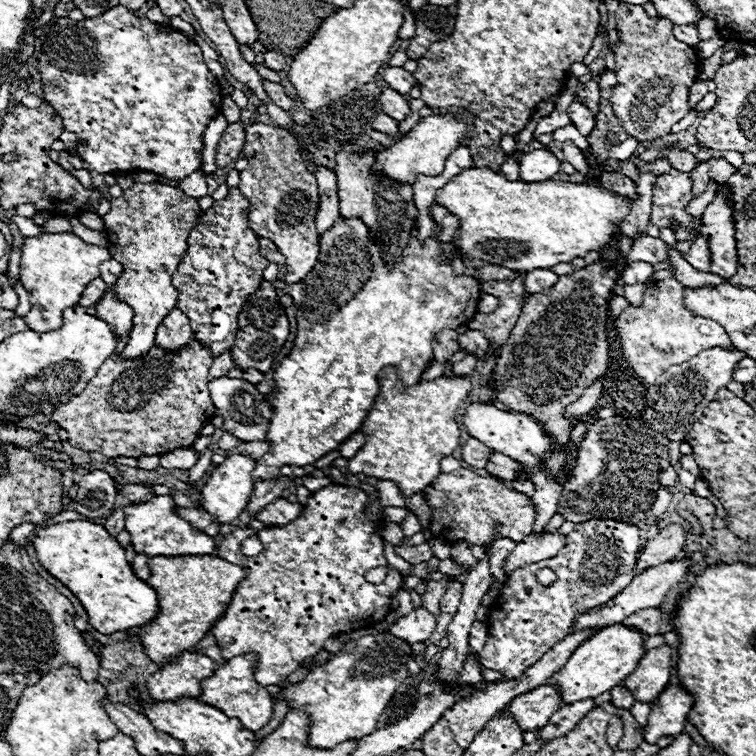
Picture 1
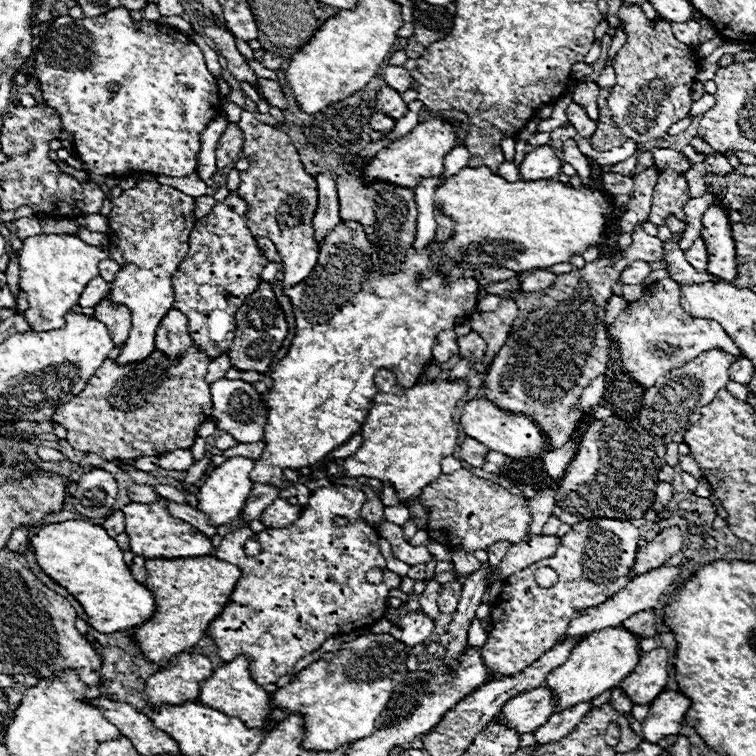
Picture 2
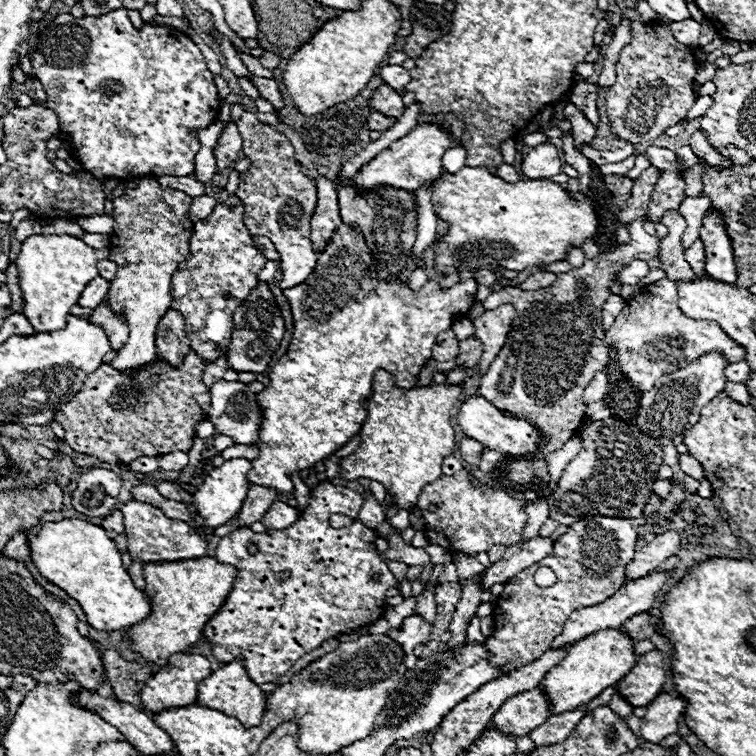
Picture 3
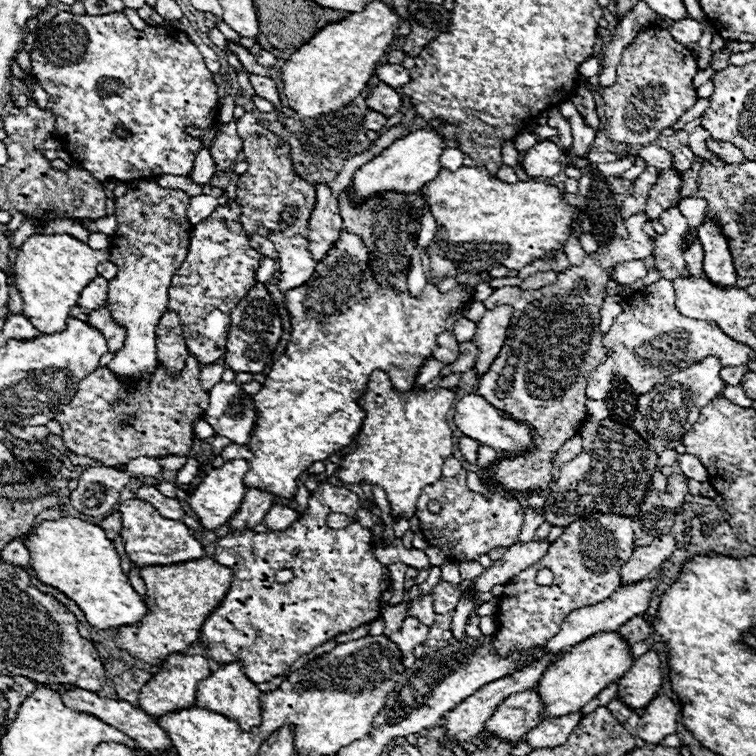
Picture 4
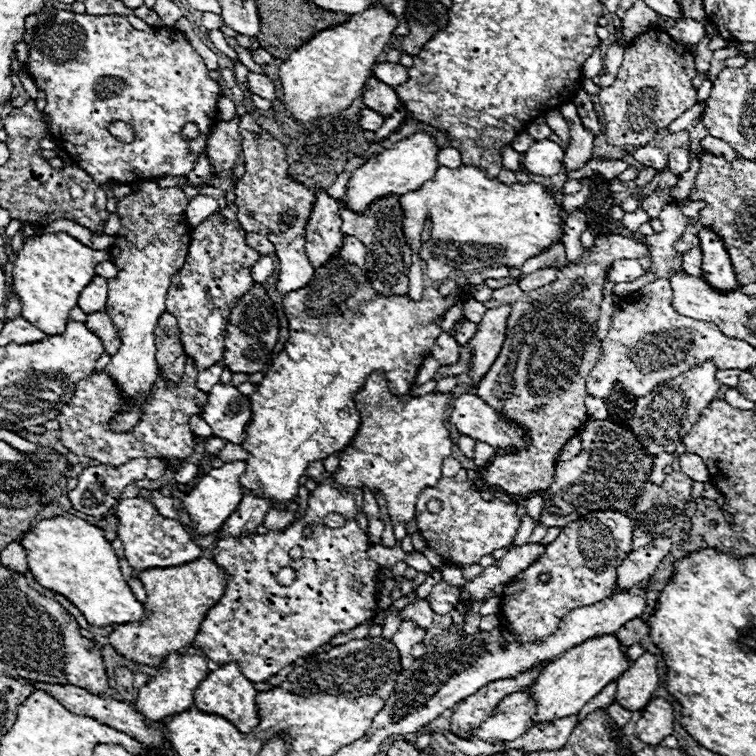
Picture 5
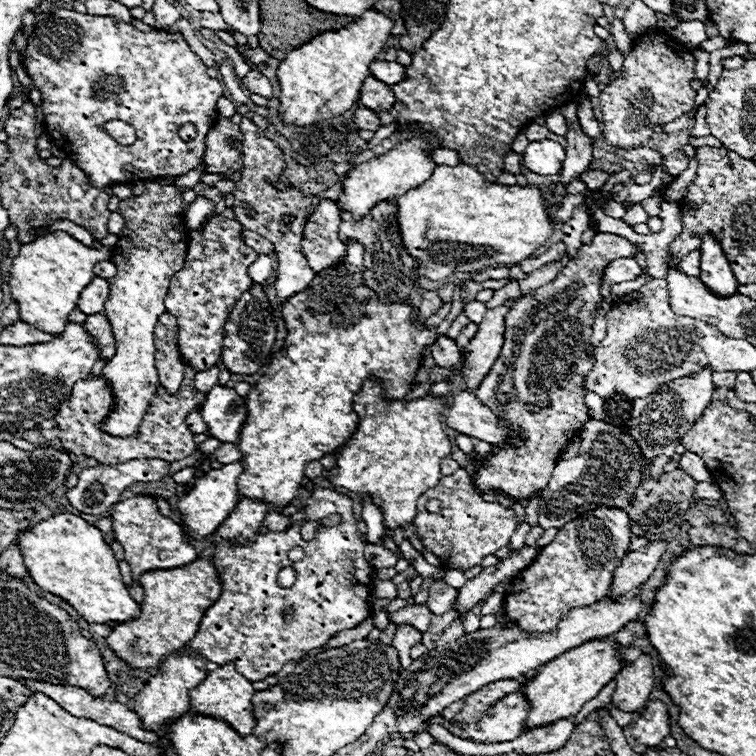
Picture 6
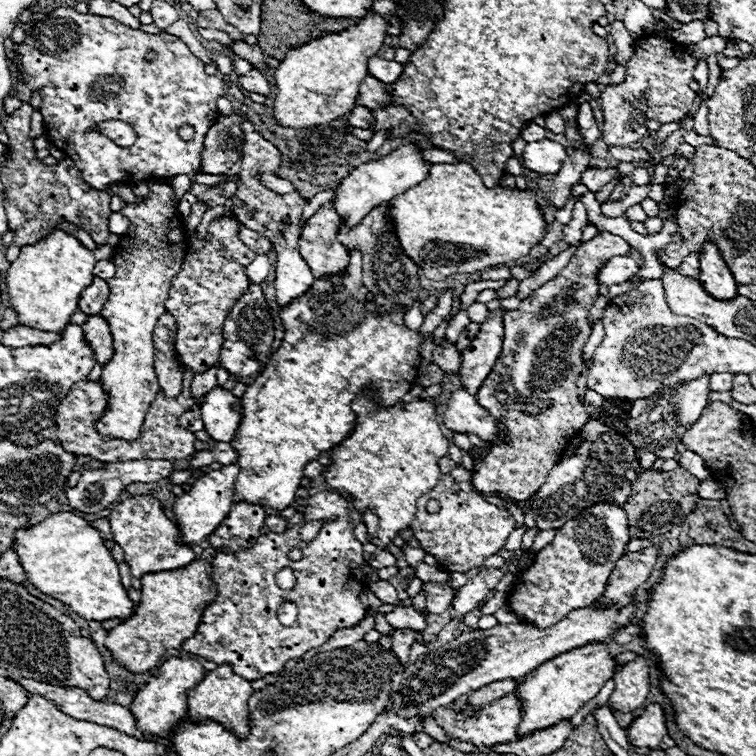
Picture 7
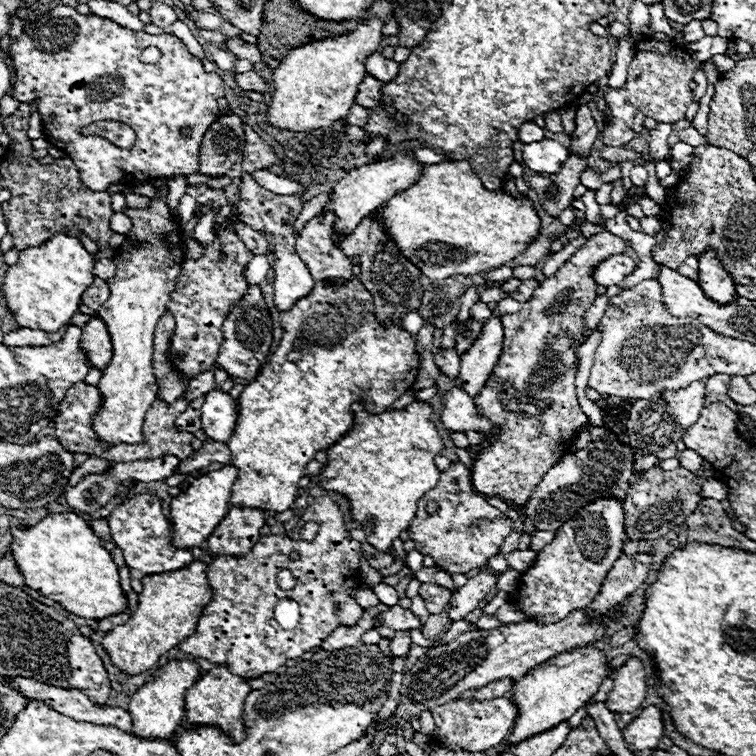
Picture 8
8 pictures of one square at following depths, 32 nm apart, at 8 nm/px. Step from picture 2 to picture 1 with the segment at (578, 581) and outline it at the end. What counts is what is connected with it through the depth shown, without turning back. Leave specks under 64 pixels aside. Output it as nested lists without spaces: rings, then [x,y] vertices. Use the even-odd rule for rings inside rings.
[[[590,520],[578,524],[578,528],[568,534],[568,548],[564,548],[560,556],[510,572],[496,598],[498,610],[488,610],[486,622],[490,628],[486,646],[478,654],[480,664],[506,678],[520,678],[556,642],[570,634],[578,614],[606,604],[632,582],[638,552],[638,526],[620,524],[616,520]],[[540,568],[550,568],[556,574],[550,586],[542,586],[536,580]]]

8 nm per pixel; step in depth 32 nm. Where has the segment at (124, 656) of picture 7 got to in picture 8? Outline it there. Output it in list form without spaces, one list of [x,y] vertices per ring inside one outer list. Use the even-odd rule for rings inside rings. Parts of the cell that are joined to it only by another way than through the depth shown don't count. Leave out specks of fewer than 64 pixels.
[[[194,560],[192,564],[188,564],[188,568],[142,578],[144,588],[140,594],[138,610],[126,624],[112,628],[102,640],[102,646],[110,654],[114,666],[118,666],[126,674],[146,672],[160,660],[162,654],[166,654],[170,648],[176,648],[184,638],[196,632],[202,610],[214,596],[214,590],[206,578],[206,570],[208,564]]]

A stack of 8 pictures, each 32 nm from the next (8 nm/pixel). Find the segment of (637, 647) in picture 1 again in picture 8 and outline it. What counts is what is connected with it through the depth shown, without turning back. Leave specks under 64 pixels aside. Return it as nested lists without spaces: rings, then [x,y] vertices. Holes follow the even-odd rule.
[[[586,646],[586,648],[576,648],[572,652],[562,652],[560,656],[540,664],[540,668],[528,672],[528,676],[514,680],[516,688],[512,688],[512,698],[520,708],[520,720],[514,728],[512,740],[504,740],[504,744],[500,746],[516,744],[520,740],[526,740],[528,736],[534,736],[536,732],[544,732],[568,720],[598,692],[602,680],[608,676],[610,676],[610,666],[606,654],[600,648]]]

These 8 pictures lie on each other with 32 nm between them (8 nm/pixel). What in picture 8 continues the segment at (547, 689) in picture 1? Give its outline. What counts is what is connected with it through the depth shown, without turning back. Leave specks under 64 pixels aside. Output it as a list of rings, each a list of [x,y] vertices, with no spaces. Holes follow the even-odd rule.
[[[508,696],[484,704],[476,704],[470,698],[466,698],[466,700],[452,700],[452,704],[444,704],[444,708],[432,710],[432,716],[442,734],[442,738],[436,740],[440,746],[446,746],[450,750],[468,748],[470,752],[482,752],[486,748],[494,748],[496,744],[512,736],[512,730],[518,720],[518,706]]]

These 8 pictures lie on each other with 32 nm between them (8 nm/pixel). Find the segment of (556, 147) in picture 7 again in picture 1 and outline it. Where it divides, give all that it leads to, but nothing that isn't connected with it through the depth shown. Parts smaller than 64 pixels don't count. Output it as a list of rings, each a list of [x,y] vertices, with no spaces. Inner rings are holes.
[[[530,150],[520,160],[520,180],[522,182],[544,182],[554,178],[560,170],[560,160],[548,150]]]

